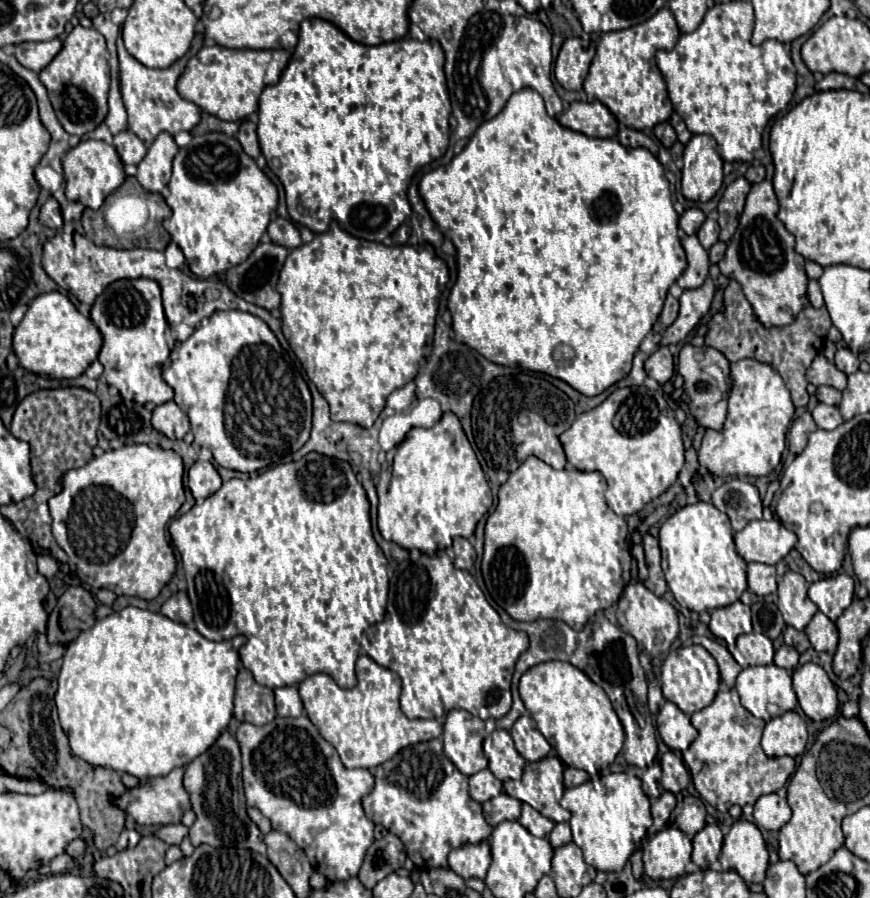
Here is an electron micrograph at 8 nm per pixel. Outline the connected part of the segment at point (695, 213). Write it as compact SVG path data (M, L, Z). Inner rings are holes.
M688 208L688 210L680 216L680 228L682 228L686 234L694 234L694 232L702 226L704 220L706 220L706 216L704 216L702 210L698 210L698 208Z

